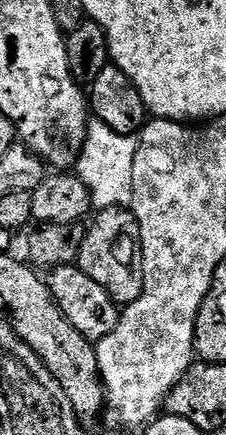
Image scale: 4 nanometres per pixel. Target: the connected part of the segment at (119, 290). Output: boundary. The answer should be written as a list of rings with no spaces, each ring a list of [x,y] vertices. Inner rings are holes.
[[[128,207],[102,208],[96,215],[92,217],[93,225],[88,225],[76,265],[83,270],[83,274],[87,274],[87,278],[95,278],[95,282],[107,290],[118,306],[135,302],[135,298],[143,294],[139,222]]]

